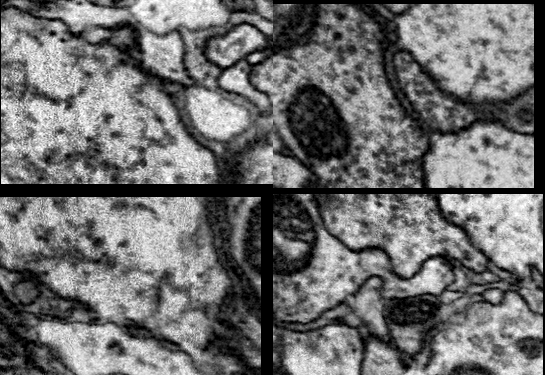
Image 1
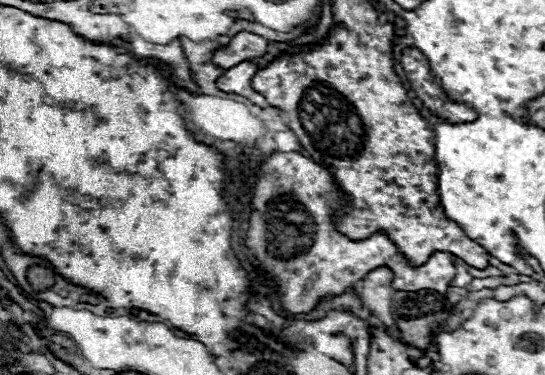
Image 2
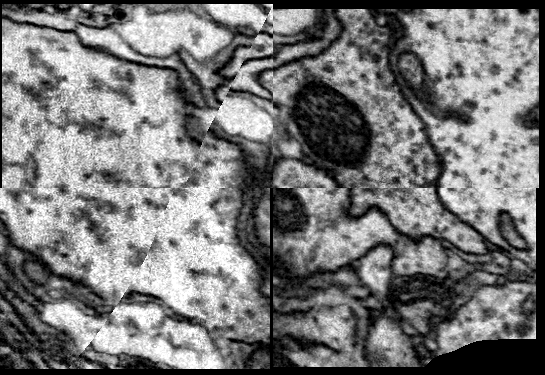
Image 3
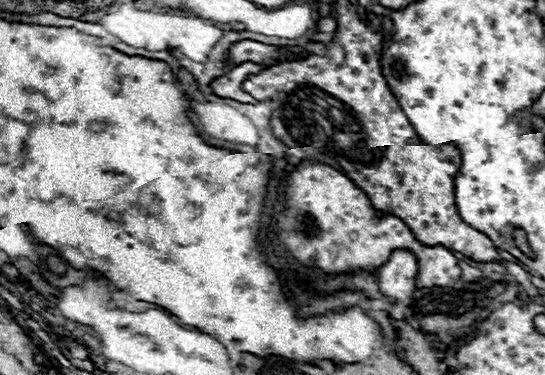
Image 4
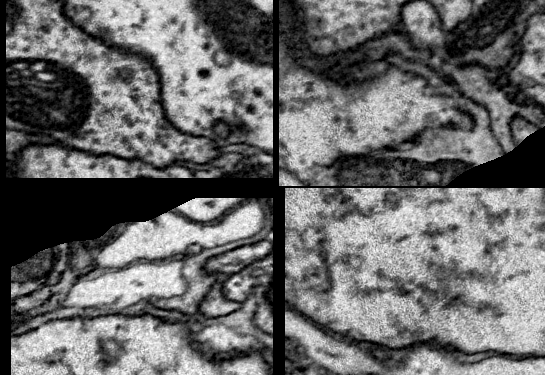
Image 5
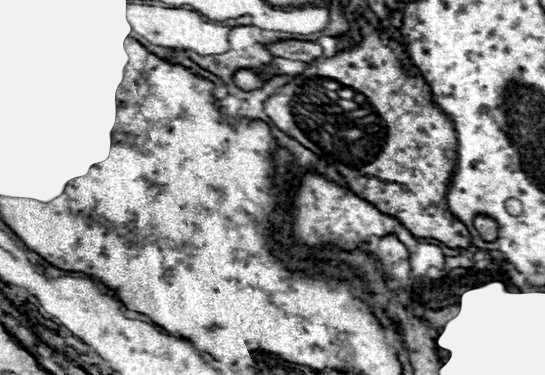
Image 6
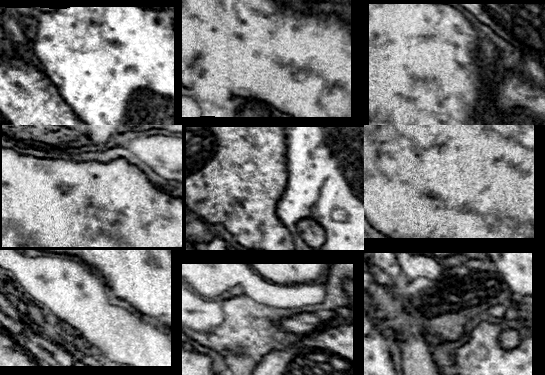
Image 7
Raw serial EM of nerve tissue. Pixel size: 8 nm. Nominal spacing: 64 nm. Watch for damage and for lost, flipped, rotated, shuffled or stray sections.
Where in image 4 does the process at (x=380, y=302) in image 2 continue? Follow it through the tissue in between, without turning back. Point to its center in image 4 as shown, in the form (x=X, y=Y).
(x=396, y=280)

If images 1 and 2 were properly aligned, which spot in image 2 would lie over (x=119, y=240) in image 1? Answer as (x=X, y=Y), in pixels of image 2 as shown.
(x=131, y=231)

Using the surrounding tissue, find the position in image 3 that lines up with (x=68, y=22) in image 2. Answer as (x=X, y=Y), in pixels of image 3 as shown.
(x=66, y=33)

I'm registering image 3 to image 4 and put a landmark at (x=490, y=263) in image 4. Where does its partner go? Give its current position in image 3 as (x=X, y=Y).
(x=472, y=250)

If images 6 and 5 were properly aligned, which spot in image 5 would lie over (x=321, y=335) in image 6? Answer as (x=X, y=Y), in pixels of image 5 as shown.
(x=391, y=116)

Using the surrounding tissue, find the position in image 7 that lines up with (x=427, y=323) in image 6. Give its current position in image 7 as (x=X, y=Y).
(x=417, y=332)

